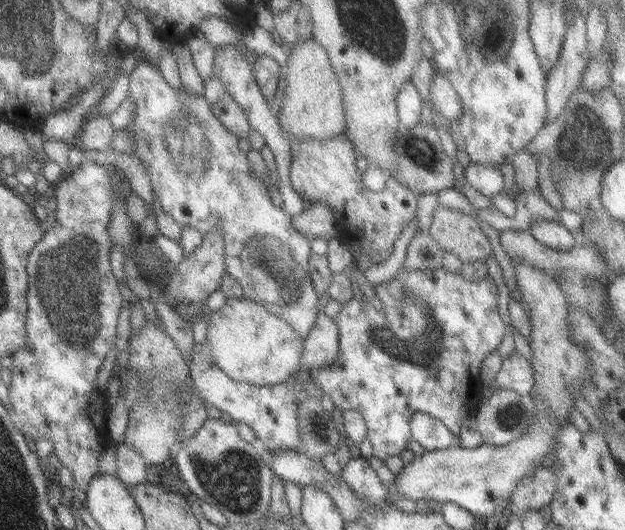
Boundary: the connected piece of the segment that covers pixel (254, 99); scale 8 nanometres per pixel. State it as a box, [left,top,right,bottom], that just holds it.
[212,43,305,217]

